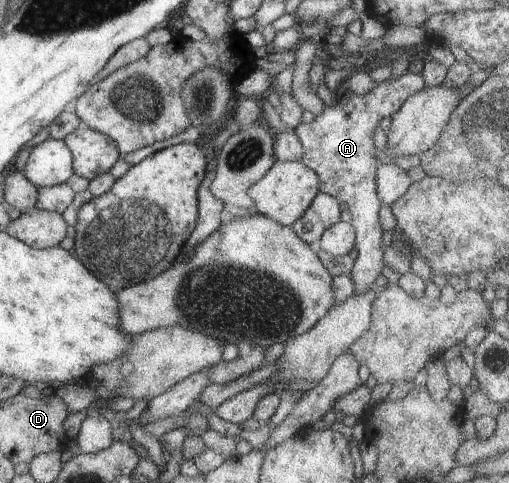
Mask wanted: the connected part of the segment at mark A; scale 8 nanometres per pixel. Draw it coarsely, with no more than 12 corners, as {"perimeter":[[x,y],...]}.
{"perimeter":[[420,72],[326,106],[294,134],[320,193],[353,216],[353,294],[385,267],[374,134]]}

